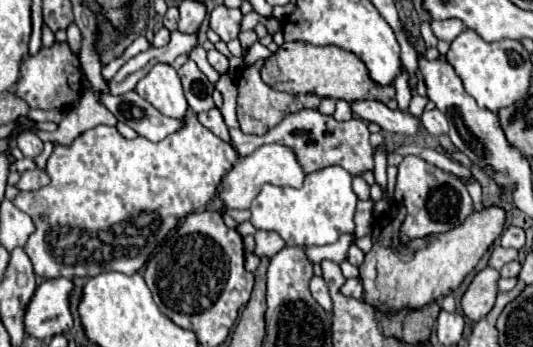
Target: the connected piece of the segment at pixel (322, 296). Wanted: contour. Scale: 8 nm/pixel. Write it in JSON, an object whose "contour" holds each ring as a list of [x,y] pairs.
{"contour":[[[312,278],[312,282],[309,284],[310,292],[312,292],[312,296],[314,296],[314,300],[326,310],[326,312],[330,312],[330,308],[332,308],[332,300],[330,300],[330,294],[328,294],[328,286],[326,286],[326,282],[322,280],[322,278]]]}

